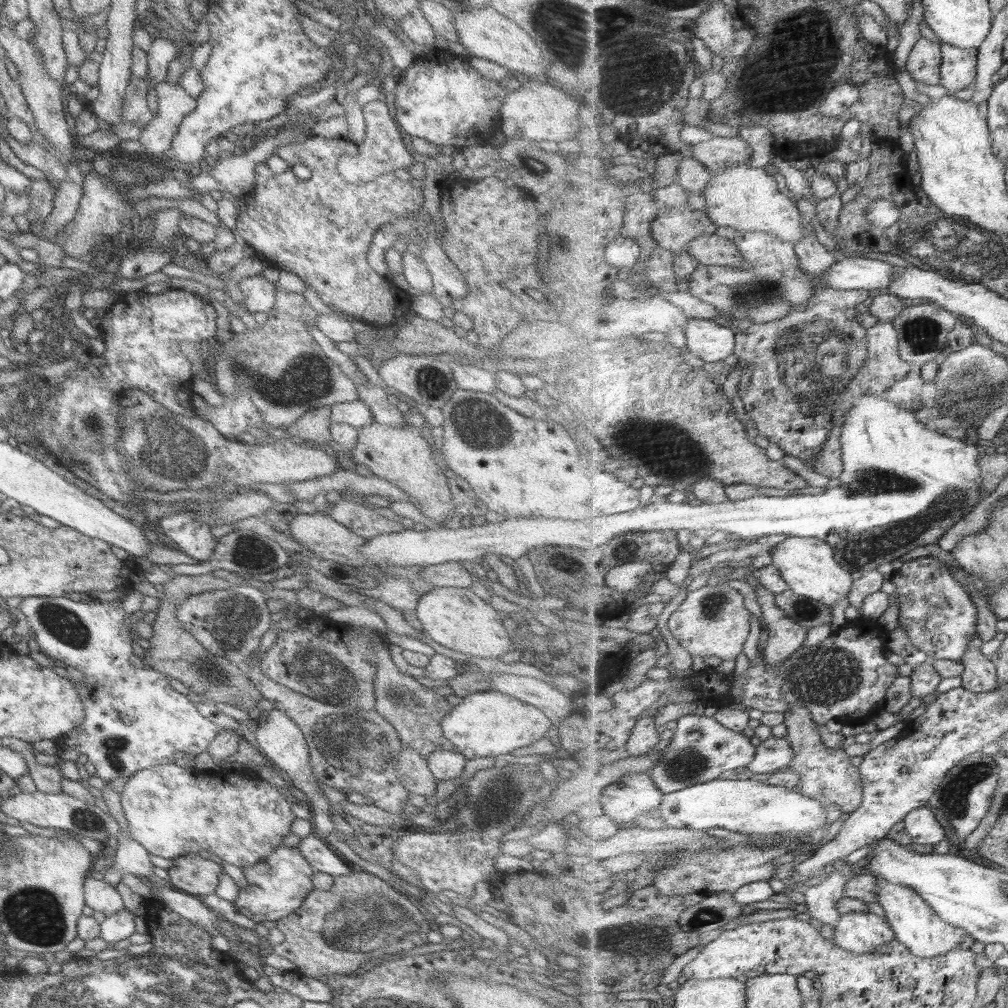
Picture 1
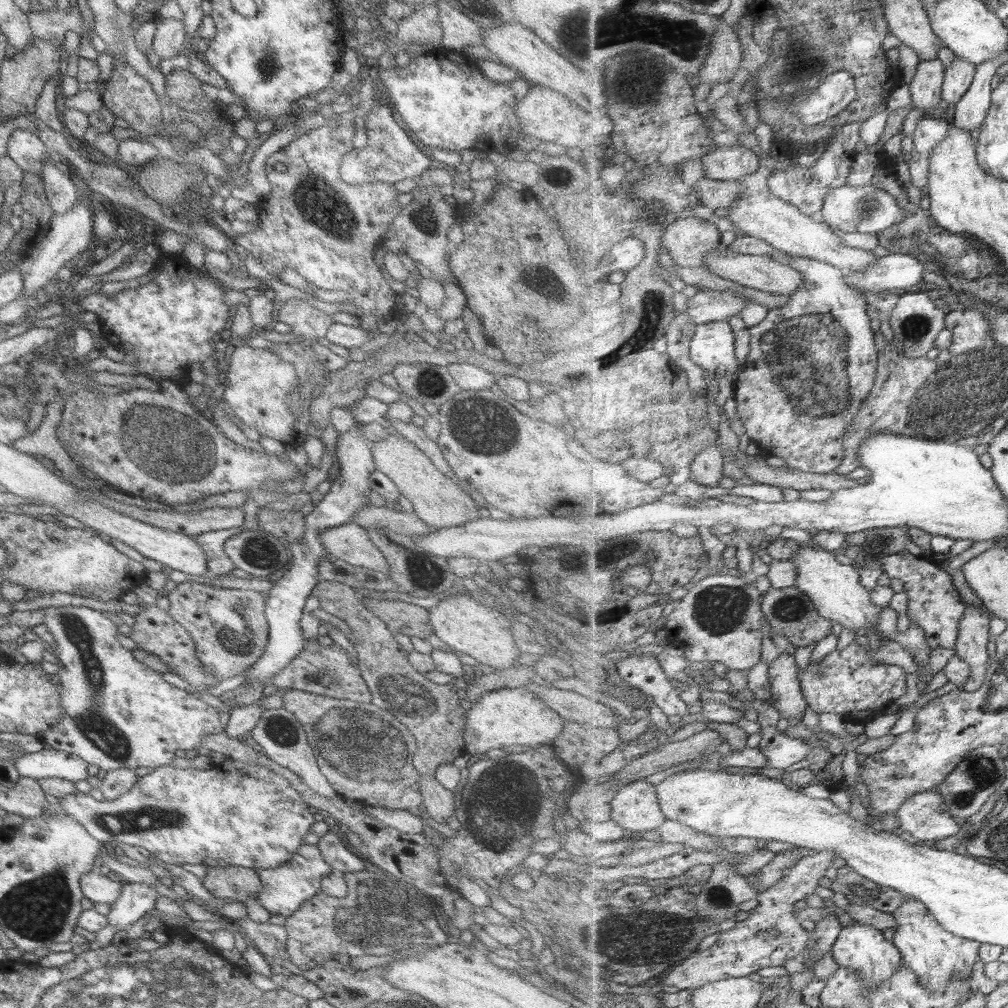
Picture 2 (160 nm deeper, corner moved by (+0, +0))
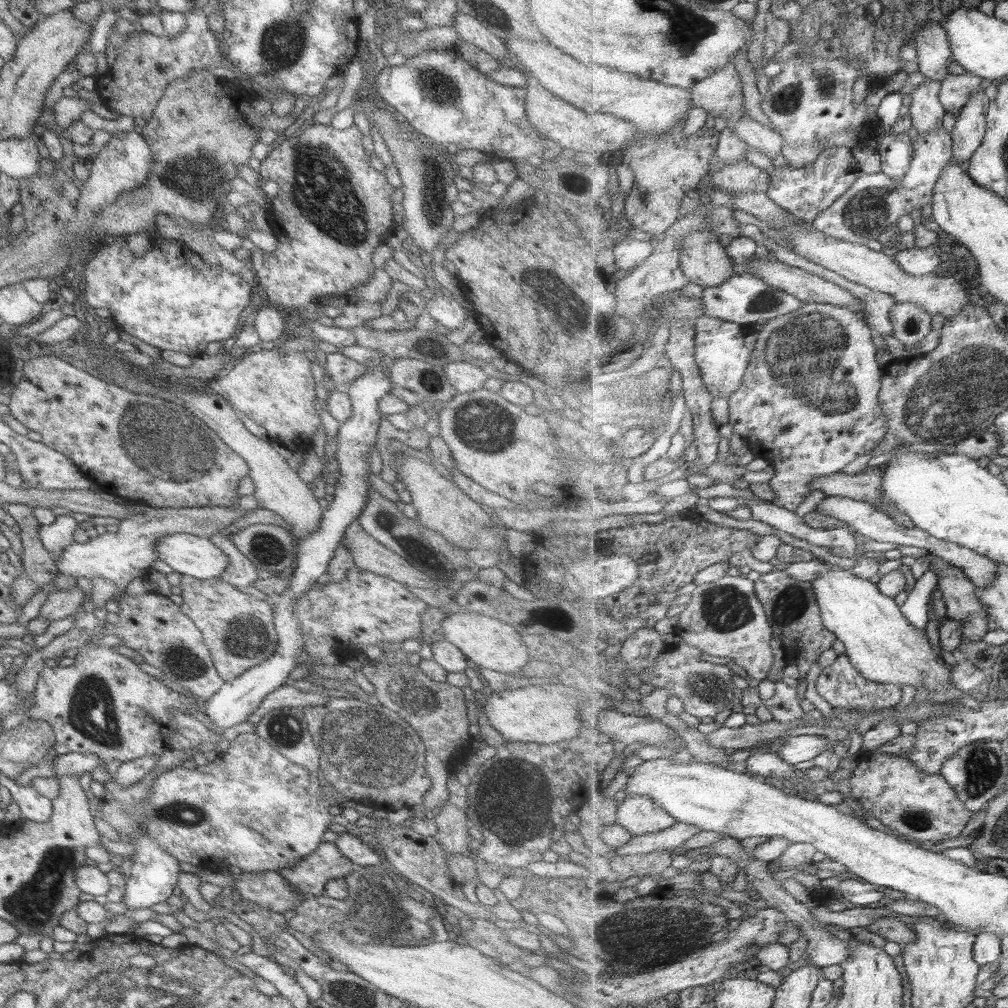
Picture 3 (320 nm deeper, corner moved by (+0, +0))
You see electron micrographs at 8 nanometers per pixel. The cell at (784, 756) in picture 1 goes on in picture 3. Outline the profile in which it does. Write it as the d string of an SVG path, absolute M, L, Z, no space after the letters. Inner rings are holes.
M819 735L790 736L778 754L785 762L789 762L793 766L807 760L814 761L817 756L827 750L830 742L832 740L829 738Z

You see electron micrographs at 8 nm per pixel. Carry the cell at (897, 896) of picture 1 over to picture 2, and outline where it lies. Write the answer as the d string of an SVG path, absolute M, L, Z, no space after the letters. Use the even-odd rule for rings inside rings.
M907 897L901 909L897 909L893 916L897 919L898 928L895 931L893 942L902 952L902 960L908 964L913 972L920 977L920 983L929 992L942 992L948 988L951 979L958 974L962 980L972 983L971 972L975 962L980 958L981 943L955 936L944 927L923 902Z

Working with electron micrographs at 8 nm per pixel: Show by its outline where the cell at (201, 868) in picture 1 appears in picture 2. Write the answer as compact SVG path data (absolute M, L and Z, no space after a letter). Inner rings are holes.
M202 865L207 870L202 887L209 891L211 896L223 900L233 899L239 903L244 903L247 899L257 900L261 881L254 869L235 865Z

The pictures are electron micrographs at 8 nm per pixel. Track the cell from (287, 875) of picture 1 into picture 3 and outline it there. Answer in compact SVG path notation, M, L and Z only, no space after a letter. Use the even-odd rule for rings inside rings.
M322 843L289 868L278 873L293 887L303 900L322 894L328 880L344 877L351 872L354 864L339 854L333 843Z

